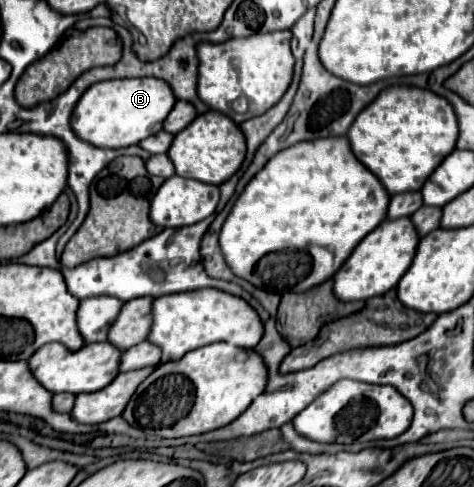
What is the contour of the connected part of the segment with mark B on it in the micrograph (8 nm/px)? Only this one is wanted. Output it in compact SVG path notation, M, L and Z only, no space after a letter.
M112 79L100 81L84 91L72 113L72 129L90 145L102 149L122 149L138 145L144 137L156 135L162 129L166 115L172 111L176 97L170 85L162 79Z

